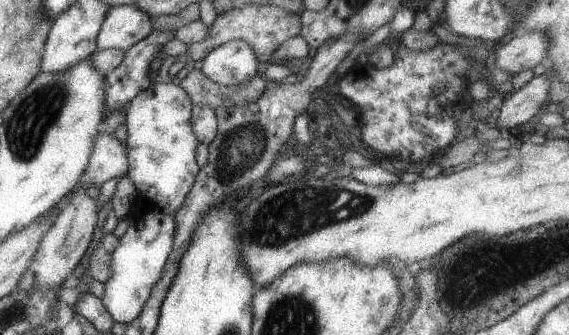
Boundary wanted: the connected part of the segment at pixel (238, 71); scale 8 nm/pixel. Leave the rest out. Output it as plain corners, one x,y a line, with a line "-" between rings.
236,39
218,46
203,59
204,75
224,86
235,86
250,80
261,71
263,65
252,47

